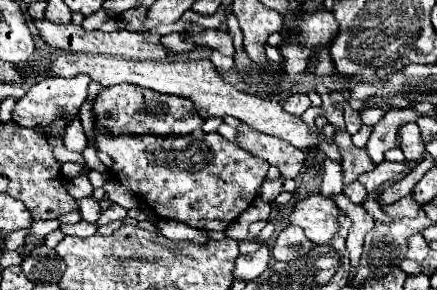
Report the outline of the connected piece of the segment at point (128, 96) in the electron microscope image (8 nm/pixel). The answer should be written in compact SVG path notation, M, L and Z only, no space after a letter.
M130 84L104 88L94 102L94 114L98 116L100 124L114 134L180 136L180 134L192 134L192 130L198 130L204 124L196 106L192 106L190 98L144 90L140 86L130 86Z

